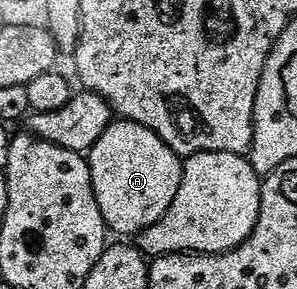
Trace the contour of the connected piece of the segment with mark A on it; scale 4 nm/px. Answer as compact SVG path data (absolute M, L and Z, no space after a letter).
M115 120L96 140L96 144L88 152L90 175L94 185L96 204L100 204L100 212L106 221L107 231L118 233L118 236L137 236L143 234L168 208L172 208L172 200L176 200L176 192L180 192L182 183L183 159L156 132L144 128L144 124L136 124L125 120Z

